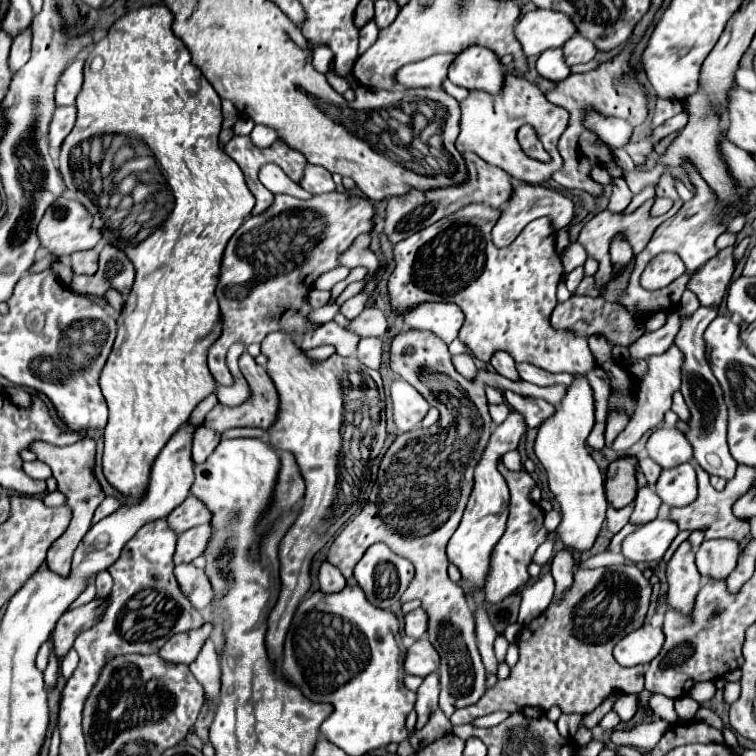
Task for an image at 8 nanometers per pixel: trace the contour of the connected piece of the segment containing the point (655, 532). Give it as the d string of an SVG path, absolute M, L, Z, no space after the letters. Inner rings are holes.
M655 518L649 524L637 526L637 530L623 540L621 554L635 564L659 560L663 558L665 550L669 548L677 534L679 534L677 524L673 524L671 520Z

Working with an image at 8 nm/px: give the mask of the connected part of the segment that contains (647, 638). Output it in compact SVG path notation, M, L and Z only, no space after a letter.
M643 624L639 630L631 632L617 642L613 656L621 666L635 666L651 662L663 648L663 630Z

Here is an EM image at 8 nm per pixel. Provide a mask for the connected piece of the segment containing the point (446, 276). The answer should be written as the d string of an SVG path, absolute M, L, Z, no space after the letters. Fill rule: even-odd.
M469 204L453 212L453 216L445 216L437 220L437 224L431 224L429 228L423 228L421 232L415 232L413 236L397 242L393 246L395 270L387 282L391 310L403 316L405 312L423 302L453 302L461 308L465 316L463 326L459 328L459 340L469 346L471 354L477 360L489 362L495 352L503 350L513 356L515 362L529 362L547 372L587 374L589 370L597 368L587 338L577 336L572 331L555 330L549 324L549 316L557 306L557 284L563 274L563 264L555 250L557 232L551 228L551 220L533 220L525 226L525 230L509 248L497 248L491 242L491 230L493 222L497 222L499 216L499 208L489 208L485 204Z

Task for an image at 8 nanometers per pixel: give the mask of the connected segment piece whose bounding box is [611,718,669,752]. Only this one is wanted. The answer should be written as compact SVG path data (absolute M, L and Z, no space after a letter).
M657 718L657 720L641 722L631 730L615 730L611 734L611 740L617 746L633 746L637 750L651 752L667 728L669 728L669 722Z

